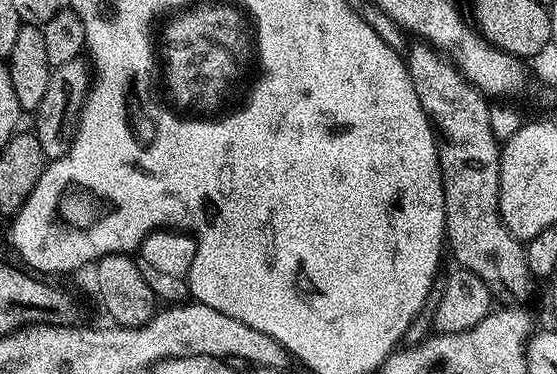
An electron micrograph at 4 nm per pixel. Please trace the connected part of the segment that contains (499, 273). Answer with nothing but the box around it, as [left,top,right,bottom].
[406,41,534,305]

